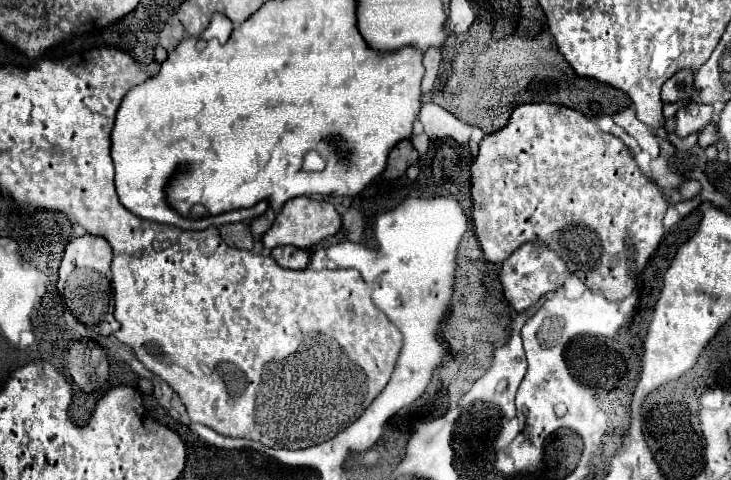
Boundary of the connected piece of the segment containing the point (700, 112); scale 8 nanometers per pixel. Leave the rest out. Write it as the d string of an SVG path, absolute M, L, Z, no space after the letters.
M689 102L687 106L679 108L677 112L677 136L685 138L693 132L703 130L709 122L711 122L711 114L713 114L713 106L707 104L699 104L699 102Z

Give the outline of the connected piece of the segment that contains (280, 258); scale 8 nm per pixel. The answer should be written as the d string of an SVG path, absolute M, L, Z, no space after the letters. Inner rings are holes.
M281 246L271 250L271 256L277 260L279 266L283 268L293 268L293 270L305 270L311 252L309 250L299 250L293 246Z

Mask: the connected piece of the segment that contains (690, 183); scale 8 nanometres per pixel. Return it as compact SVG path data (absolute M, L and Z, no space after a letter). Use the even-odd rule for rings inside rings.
M683 180L683 184L679 186L679 194L683 198L693 198L699 190L701 190L701 184L697 180Z

